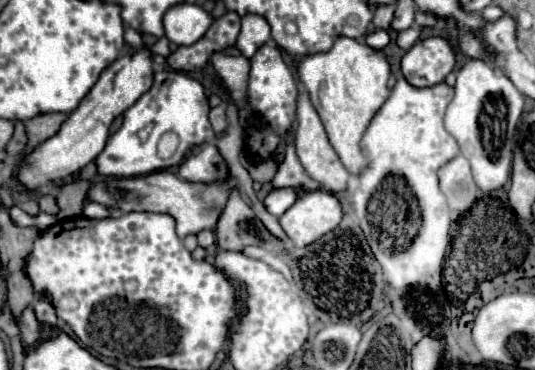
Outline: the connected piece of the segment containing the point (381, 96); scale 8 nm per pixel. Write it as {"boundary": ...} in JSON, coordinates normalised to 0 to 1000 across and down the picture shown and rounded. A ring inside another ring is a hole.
{"boundary":[[[628,100],[624,127],[606,143],[568,149],[557,170],[557,214],[568,230],[579,273],[598,311],[613,376],[632,414],[643,451],[669,473],[680,457],[680,424],[673,414],[673,370],[695,327],[703,295],[725,268],[729,176],[718,138],[703,138],[684,116],[654,100]]]}

